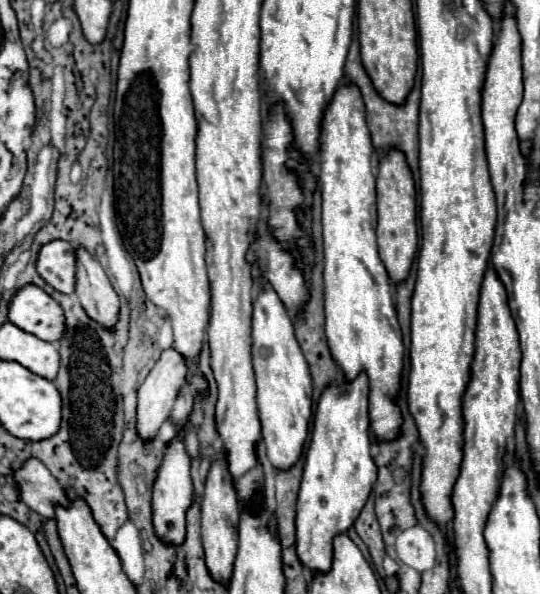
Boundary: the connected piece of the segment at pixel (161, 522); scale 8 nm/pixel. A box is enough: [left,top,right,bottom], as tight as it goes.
[151,419,195,545]

